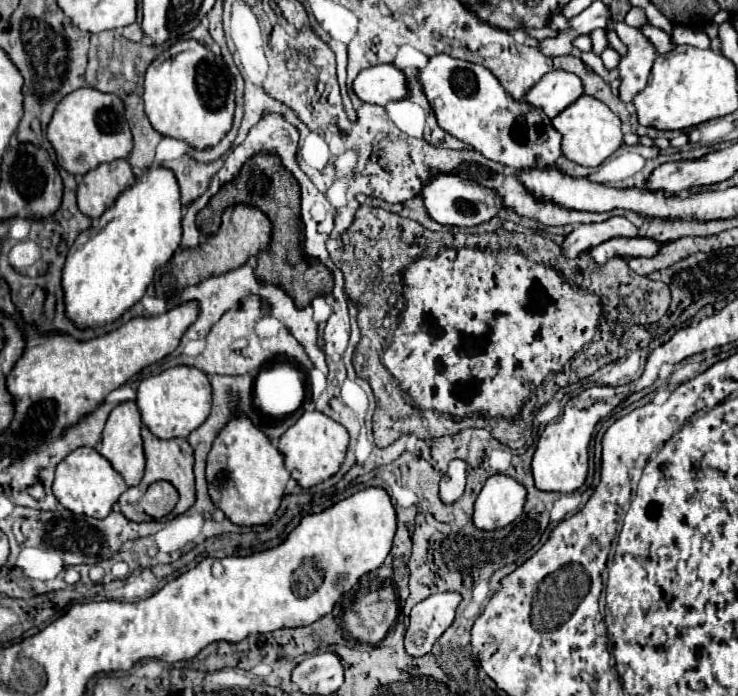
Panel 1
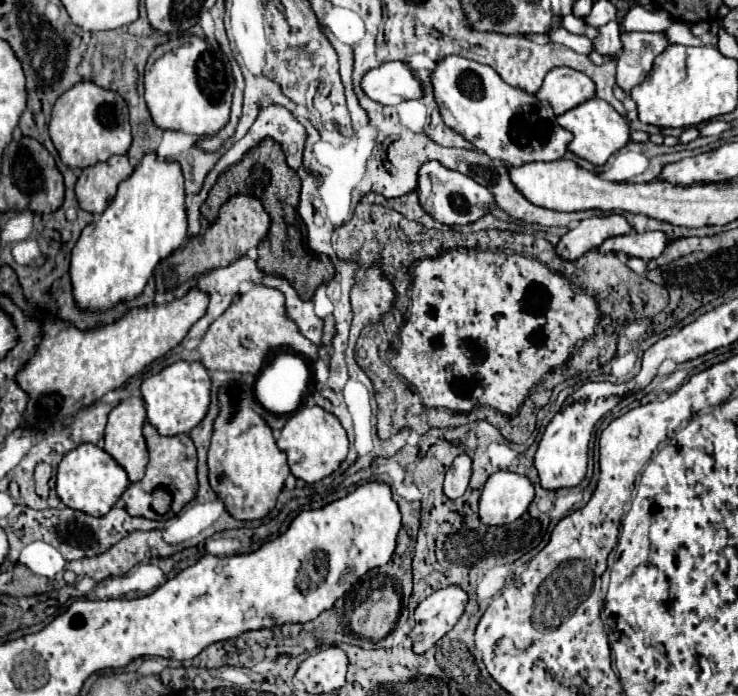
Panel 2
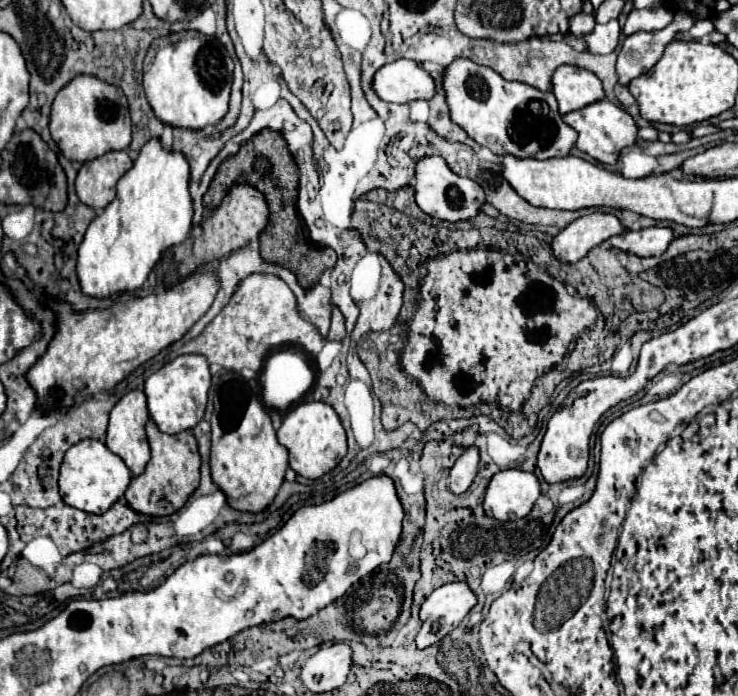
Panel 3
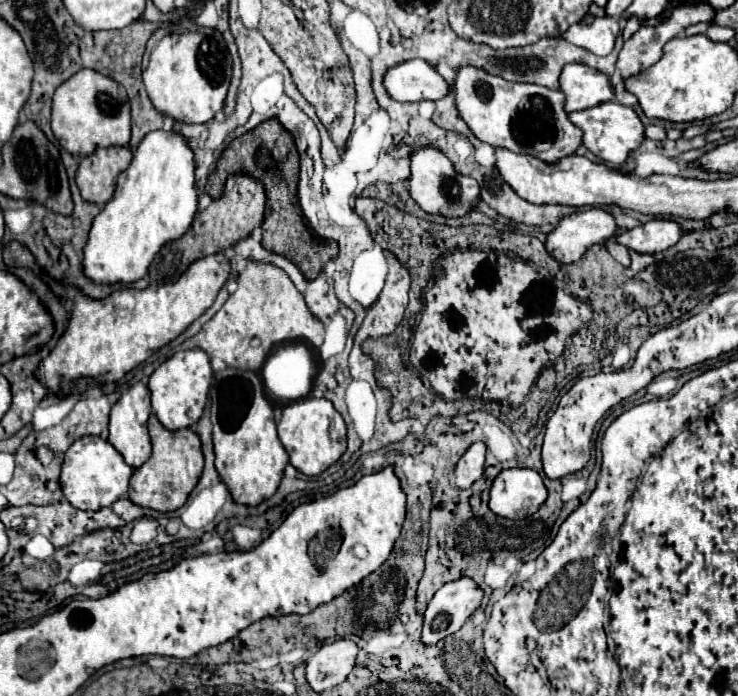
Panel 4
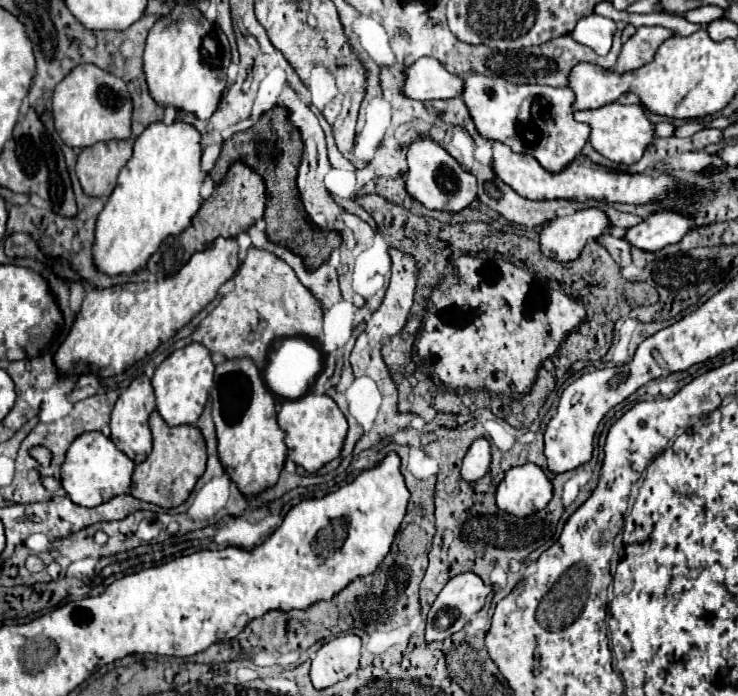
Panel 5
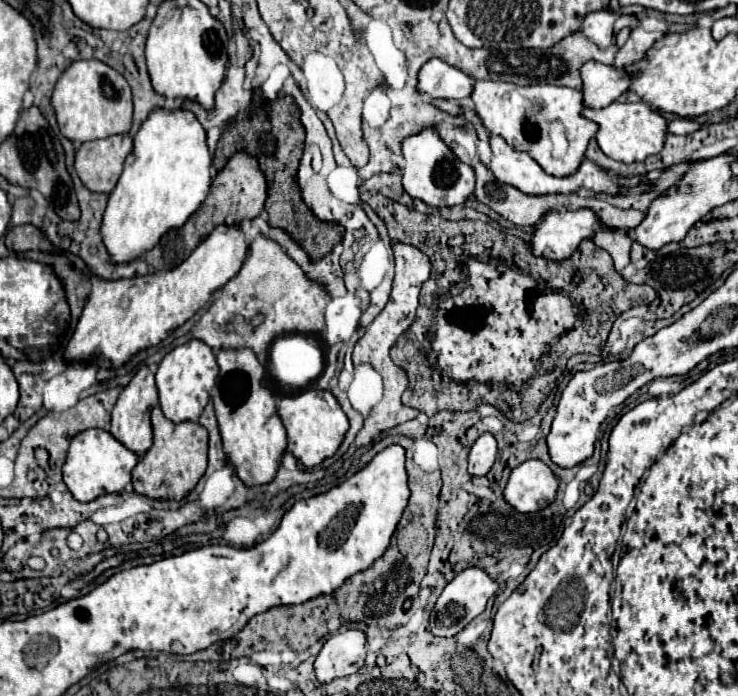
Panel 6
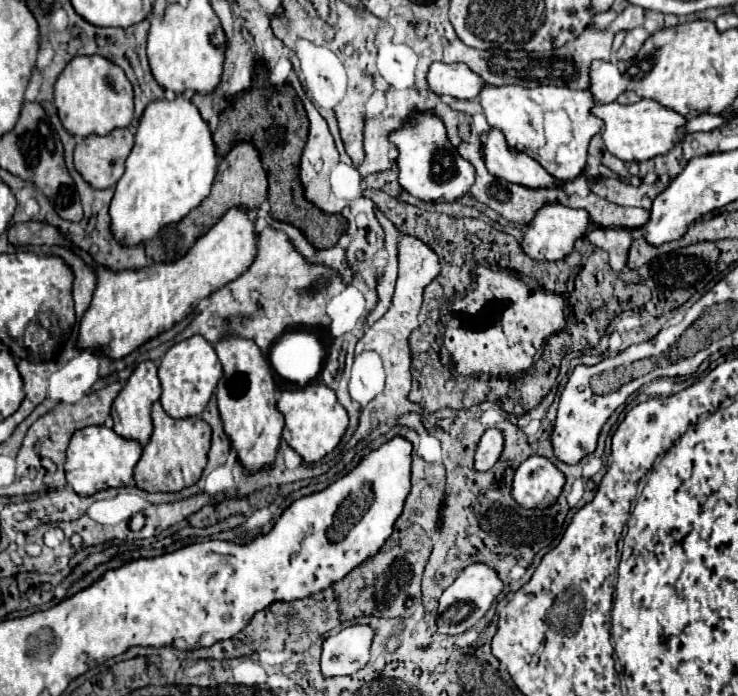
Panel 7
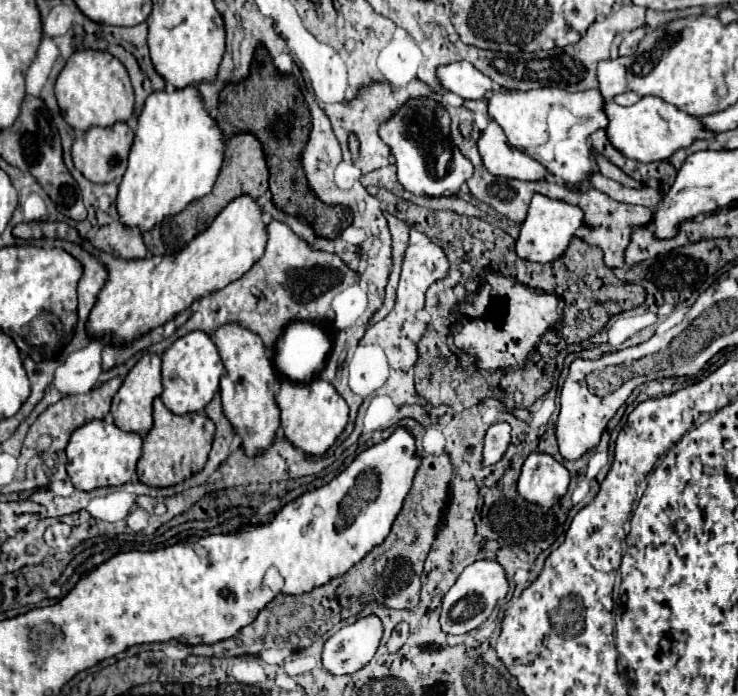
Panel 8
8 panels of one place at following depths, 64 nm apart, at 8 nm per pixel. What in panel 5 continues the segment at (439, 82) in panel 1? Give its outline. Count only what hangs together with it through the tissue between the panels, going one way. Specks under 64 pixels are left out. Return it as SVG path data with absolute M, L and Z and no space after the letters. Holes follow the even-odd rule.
M468 72L464 74L462 100L482 138L504 142L512 152L532 154L550 172L560 172L588 142L590 128L572 118L574 94L568 88L512 84L504 78Z

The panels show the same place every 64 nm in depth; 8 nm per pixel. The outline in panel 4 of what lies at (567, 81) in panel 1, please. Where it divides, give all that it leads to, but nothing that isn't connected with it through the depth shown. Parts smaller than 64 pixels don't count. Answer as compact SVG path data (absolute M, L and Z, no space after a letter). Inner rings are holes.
M568 64L560 74L560 92L564 94L564 110L576 112L598 106L614 98L610 80L584 64Z

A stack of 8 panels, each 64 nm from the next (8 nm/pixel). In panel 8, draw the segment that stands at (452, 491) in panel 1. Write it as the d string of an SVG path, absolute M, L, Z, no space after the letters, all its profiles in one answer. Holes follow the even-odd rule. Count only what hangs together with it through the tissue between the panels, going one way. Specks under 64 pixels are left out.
M506 422L492 424L484 436L484 450L482 450L482 464L490 466L496 464L510 444L510 426Z

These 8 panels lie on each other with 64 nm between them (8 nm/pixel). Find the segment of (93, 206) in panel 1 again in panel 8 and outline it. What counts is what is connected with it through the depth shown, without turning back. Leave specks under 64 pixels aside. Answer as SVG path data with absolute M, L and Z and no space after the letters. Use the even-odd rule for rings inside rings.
M118 122L110 128L90 128L88 132L80 134L72 146L72 158L74 166L90 180L96 184L108 184L108 182L118 182L124 172L126 172L126 160L130 146L134 142L134 132L130 130L128 124Z

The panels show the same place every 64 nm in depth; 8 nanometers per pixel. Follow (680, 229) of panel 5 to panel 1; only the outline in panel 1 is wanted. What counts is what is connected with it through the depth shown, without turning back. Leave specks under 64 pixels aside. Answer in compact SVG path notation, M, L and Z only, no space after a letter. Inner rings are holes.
M612 238L590 250L590 256L596 264L606 264L612 258L638 258L654 256L660 244L650 238Z

